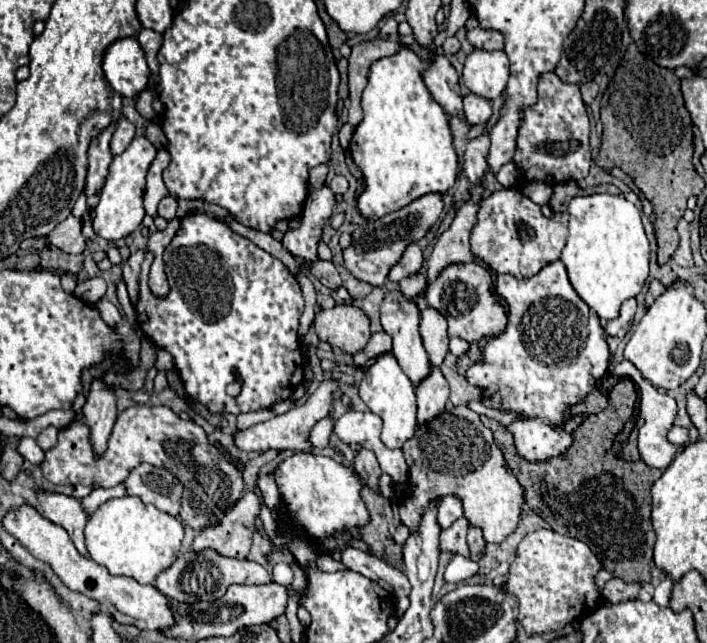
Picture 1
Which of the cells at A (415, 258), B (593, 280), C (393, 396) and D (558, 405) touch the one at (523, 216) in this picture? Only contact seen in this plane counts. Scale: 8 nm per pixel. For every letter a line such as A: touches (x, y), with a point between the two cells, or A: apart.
A: apart
B: touches (568, 234)
C: apart
D: touches (527, 277)

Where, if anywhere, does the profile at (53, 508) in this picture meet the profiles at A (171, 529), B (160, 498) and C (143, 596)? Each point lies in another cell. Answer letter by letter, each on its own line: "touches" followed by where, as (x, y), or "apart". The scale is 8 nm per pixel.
A: touches (84, 536)
B: apart
C: touches (64, 529)

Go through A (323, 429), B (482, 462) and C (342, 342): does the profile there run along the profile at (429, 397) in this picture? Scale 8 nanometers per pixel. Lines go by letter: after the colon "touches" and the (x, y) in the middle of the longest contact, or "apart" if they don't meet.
A: apart
B: touches (434, 418)
C: apart

